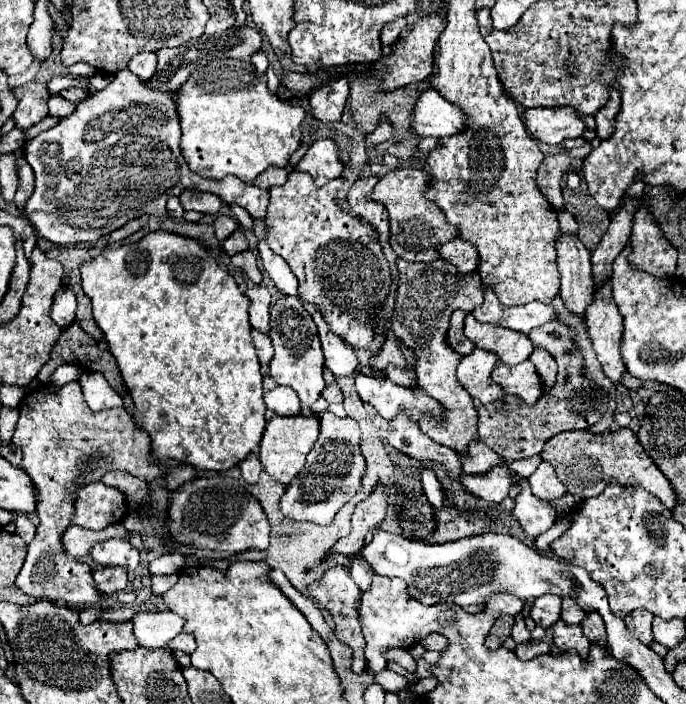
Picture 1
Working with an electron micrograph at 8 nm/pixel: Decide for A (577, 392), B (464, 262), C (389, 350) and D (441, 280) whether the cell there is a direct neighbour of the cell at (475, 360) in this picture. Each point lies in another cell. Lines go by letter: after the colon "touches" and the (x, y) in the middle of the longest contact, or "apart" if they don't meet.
A: touches (491, 402)
B: apart
C: apart
D: touches (461, 383)

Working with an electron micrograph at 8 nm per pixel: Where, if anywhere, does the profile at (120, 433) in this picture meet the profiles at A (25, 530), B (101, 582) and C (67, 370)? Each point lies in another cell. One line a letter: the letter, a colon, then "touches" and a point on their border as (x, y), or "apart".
A: touches (34, 536)
B: touches (95, 584)
C: touches (64, 383)

